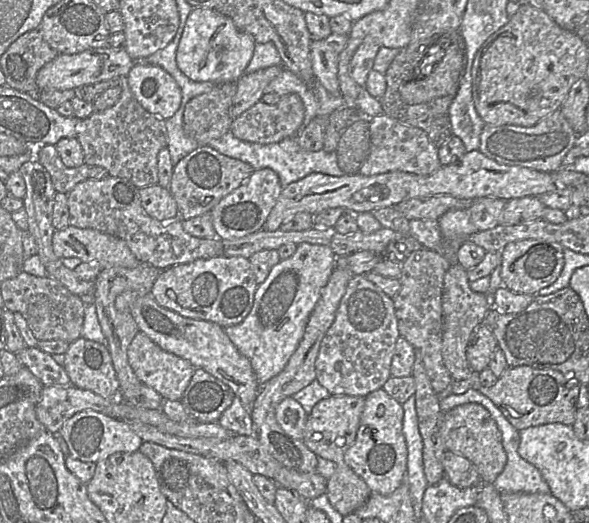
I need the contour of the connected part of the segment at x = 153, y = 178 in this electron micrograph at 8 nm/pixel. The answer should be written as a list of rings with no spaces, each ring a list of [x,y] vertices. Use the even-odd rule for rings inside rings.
[[[127,76],[120,77],[120,81],[121,81],[120,86],[122,88],[122,92],[118,101],[112,107],[103,111],[95,111],[89,117],[80,120],[76,125],[75,138],[79,141],[83,149],[85,164],[89,166],[103,167],[107,170],[108,175],[112,177],[119,177],[119,178],[128,180],[138,188],[142,188],[150,185],[156,185],[158,181],[158,169],[157,169],[158,153],[161,149],[163,149],[164,147],[167,147],[167,132],[165,127],[165,120],[154,114],[151,114],[141,106],[141,104],[137,101],[137,99],[134,97],[133,93],[129,88]]]

